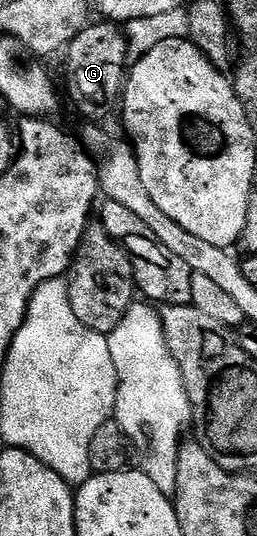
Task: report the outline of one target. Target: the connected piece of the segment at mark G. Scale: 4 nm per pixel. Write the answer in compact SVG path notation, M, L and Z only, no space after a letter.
M115 22L98 23L88 23L81 34L77 34L77 38L67 45L62 57L63 88L72 106L87 122L103 122L114 108L116 111L125 87L125 71L129 66L125 37L120 25Z

